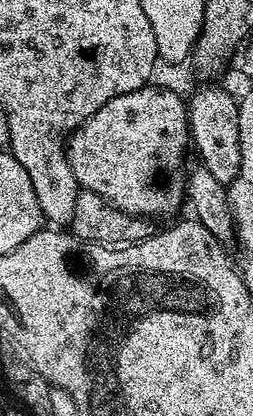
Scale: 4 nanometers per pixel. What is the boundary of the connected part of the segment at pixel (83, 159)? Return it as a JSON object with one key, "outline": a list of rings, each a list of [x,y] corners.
{"outline":[[[149,85],[122,93],[114,101],[106,101],[98,113],[94,113],[72,132],[67,144],[70,169],[77,184],[83,190],[98,193],[107,203],[128,215],[153,217],[172,215],[186,203],[186,166],[184,158],[190,155],[188,130],[188,104],[185,96],[168,87]]]}

